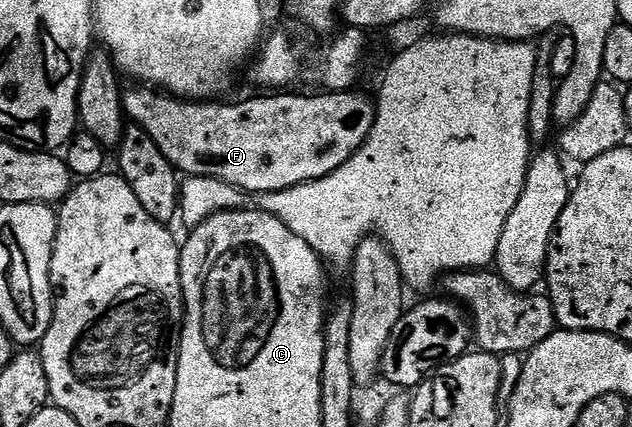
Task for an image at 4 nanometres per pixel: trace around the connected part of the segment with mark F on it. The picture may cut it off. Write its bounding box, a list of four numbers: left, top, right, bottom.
[121,84,377,195]

